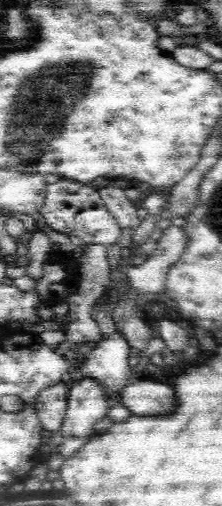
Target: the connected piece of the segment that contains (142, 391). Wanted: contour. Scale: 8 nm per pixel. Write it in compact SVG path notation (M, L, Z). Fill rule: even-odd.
M134 381L126 384L120 391L120 404L134 416L156 416L158 411L170 411L170 403L174 403L174 395L170 395L170 385L158 381Z

